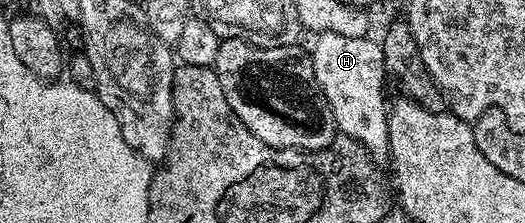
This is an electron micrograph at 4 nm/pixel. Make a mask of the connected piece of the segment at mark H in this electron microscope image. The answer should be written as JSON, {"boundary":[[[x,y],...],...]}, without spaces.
{"boundary":[[[321,32],[314,43],[314,51],[309,52],[312,61],[312,69],[316,73],[316,81],[332,109],[334,124],[343,135],[350,135],[375,160],[385,160],[390,154],[390,134],[388,133],[388,99],[386,103],[386,83],[388,84],[388,72],[382,44],[374,37],[340,37],[340,33]]]}

